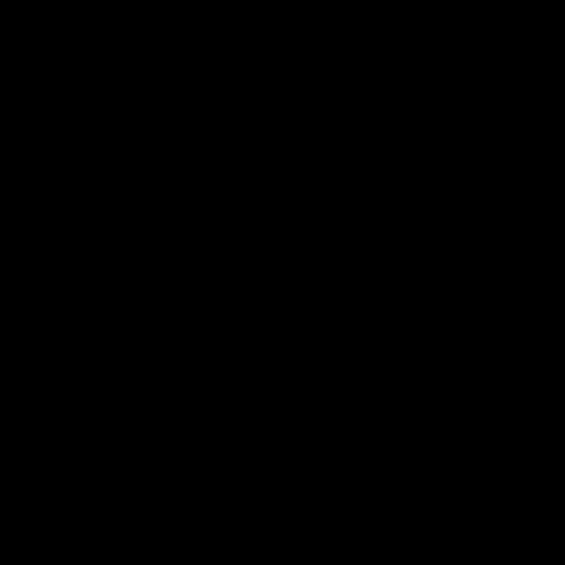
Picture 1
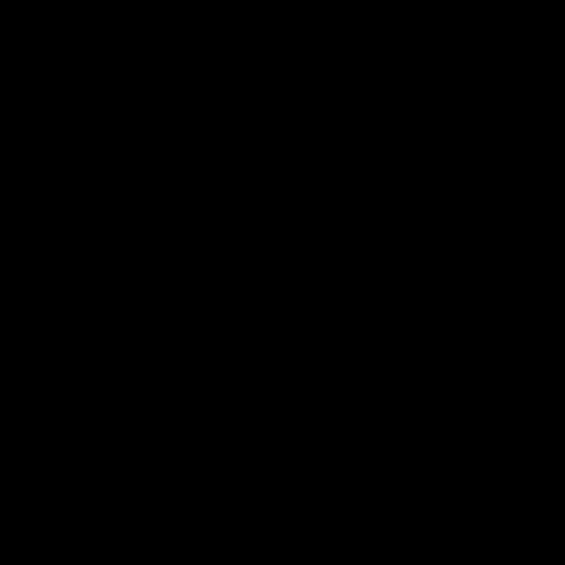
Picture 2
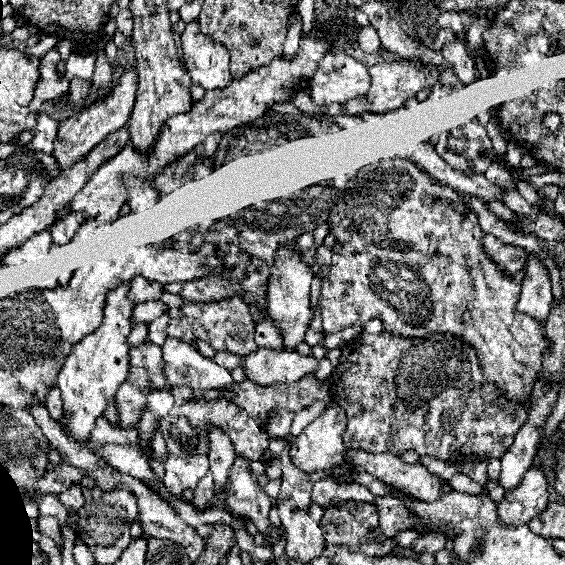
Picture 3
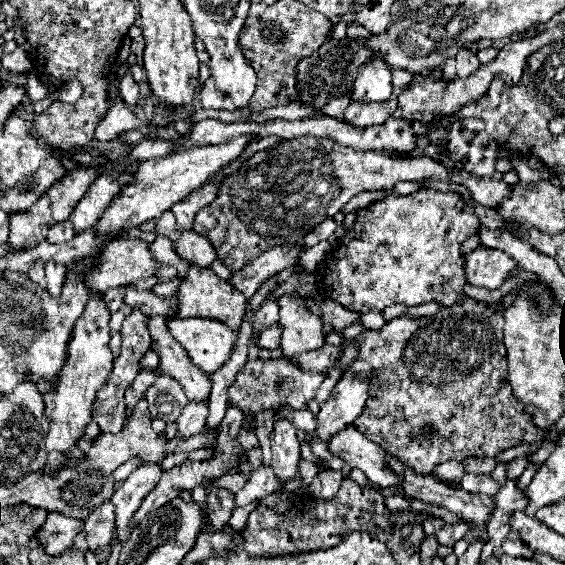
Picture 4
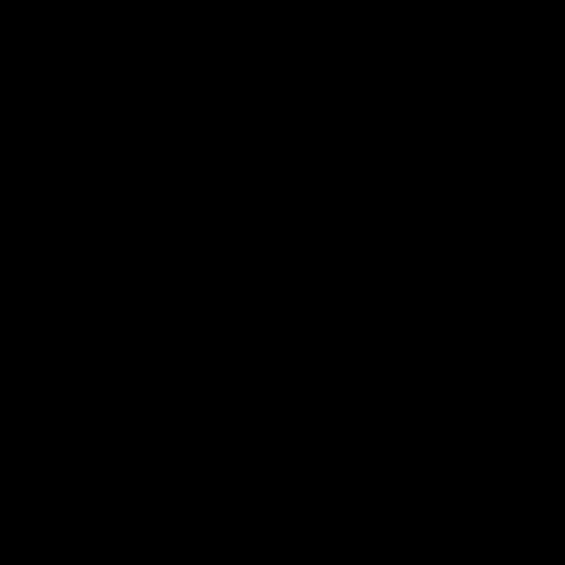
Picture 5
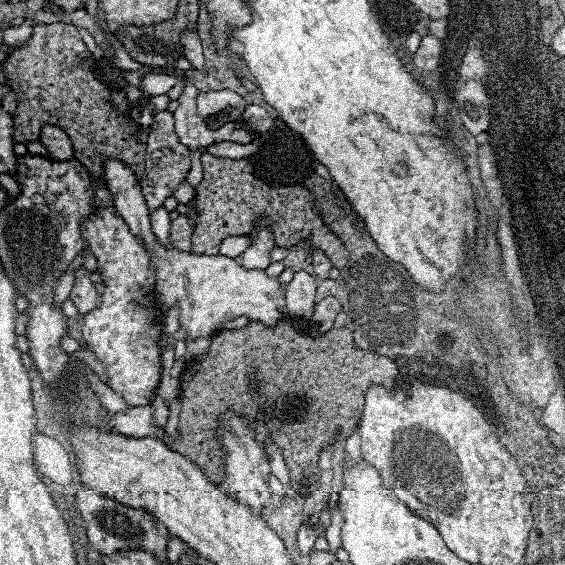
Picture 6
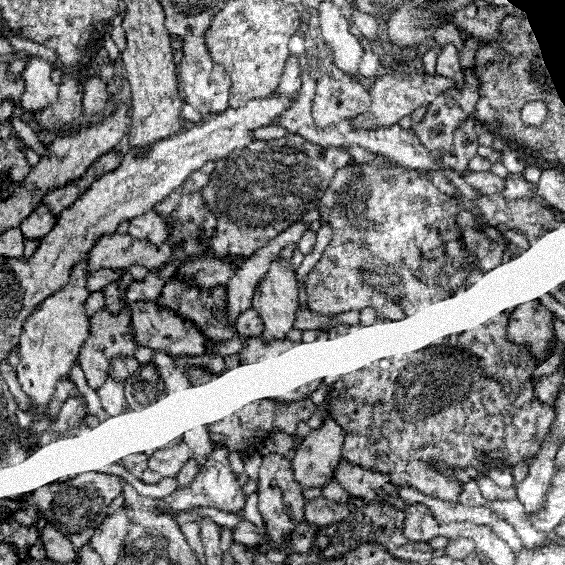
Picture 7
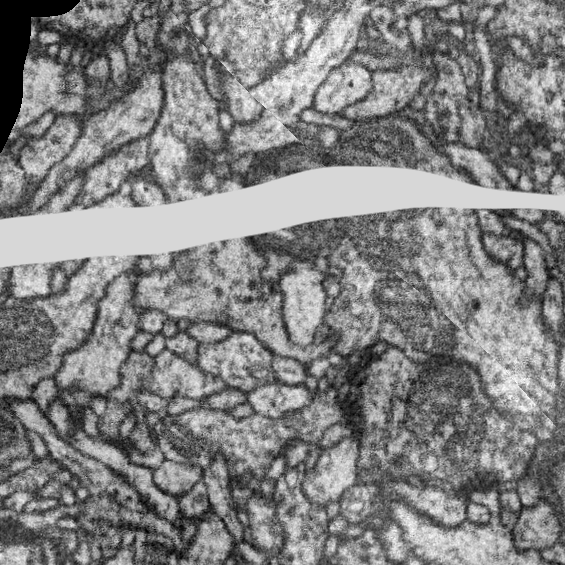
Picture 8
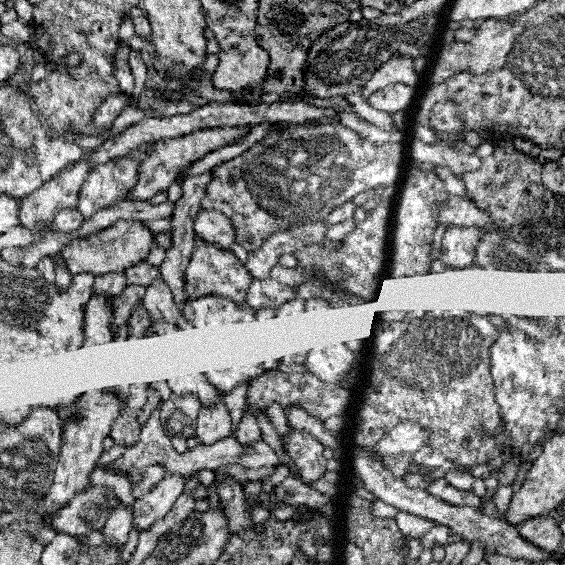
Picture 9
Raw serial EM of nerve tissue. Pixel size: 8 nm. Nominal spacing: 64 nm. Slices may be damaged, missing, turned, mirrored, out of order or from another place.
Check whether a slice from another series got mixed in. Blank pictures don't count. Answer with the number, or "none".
6

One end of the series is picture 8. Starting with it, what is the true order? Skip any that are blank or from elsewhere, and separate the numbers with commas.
8, 3, 7, 4, 9

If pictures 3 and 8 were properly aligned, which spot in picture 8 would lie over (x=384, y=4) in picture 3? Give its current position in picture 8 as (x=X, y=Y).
(x=391, y=5)

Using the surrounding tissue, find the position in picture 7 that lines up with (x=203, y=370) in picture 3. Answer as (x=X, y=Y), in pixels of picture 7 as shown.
(x=167, y=335)

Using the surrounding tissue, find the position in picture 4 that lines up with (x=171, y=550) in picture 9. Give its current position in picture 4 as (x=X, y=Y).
(x=156, y=531)

